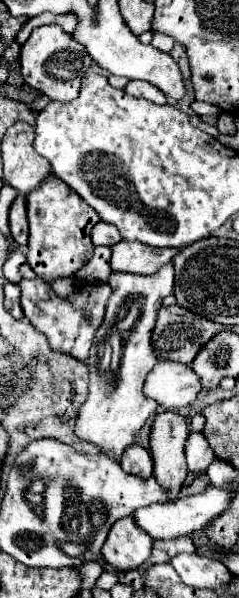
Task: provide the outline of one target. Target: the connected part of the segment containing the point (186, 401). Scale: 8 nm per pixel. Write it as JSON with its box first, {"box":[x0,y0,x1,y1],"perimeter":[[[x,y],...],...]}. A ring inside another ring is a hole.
{"box":[145,360,201,410],"perimeter":[[[159,360],[145,380],[145,394],[163,410],[179,410],[189,406],[201,392],[199,376],[193,368],[179,362]]]}

